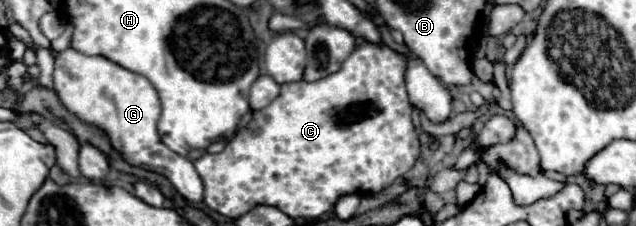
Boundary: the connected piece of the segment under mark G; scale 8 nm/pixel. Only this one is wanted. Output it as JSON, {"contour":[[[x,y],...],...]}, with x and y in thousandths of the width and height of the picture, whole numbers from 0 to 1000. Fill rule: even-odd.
{"contour":[[[118,212],[90,239],[85,310],[85,403],[105,487],[121,504],[131,540],[162,566],[178,655],[203,726],[263,779],[291,885],[303,903],[319,894],[319,805],[300,708],[266,664],[247,593],[253,460],[247,398],[228,336],[203,319],[165,248],[137,248]]]}

